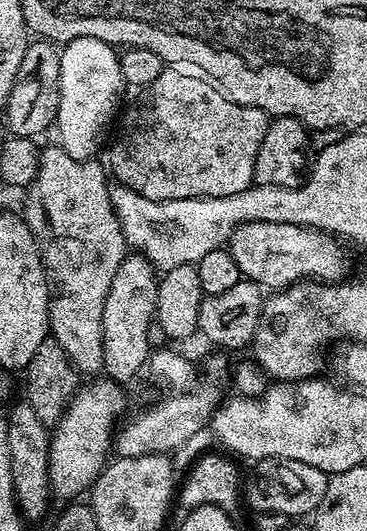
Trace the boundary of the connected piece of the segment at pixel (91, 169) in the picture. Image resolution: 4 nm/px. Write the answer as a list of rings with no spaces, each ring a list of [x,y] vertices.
[[[60,146],[54,148],[41,149],[38,158],[38,176],[30,183],[29,188],[25,189],[26,196],[26,212],[24,211],[24,219],[28,227],[34,231],[34,238],[38,241],[39,249],[42,253],[42,262],[46,266],[49,279],[52,281],[52,291],[50,293],[50,330],[49,335],[64,350],[64,354],[70,360],[70,367],[75,373],[86,375],[86,378],[94,378],[103,371],[102,363],[104,362],[104,302],[108,298],[108,290],[112,286],[112,278],[116,278],[116,270],[120,270],[120,262],[128,254],[128,245],[122,227],[118,221],[118,215],[114,213],[112,206],[112,198],[110,197],[111,181],[108,179],[108,172],[105,167],[98,165],[97,159],[93,160],[77,160],[72,158]]]

